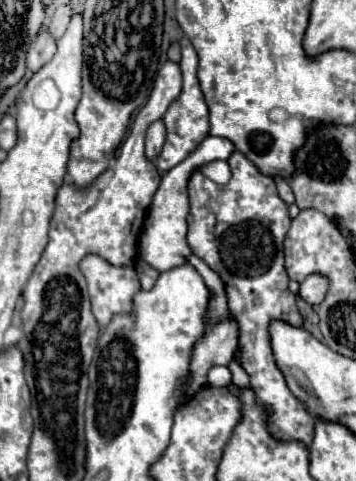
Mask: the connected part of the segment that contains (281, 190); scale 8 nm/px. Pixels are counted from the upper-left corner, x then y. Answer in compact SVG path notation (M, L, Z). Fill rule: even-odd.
M275 177L274 182L277 185L278 194L281 199L288 205L292 205L295 202L295 196L288 182L280 177Z

